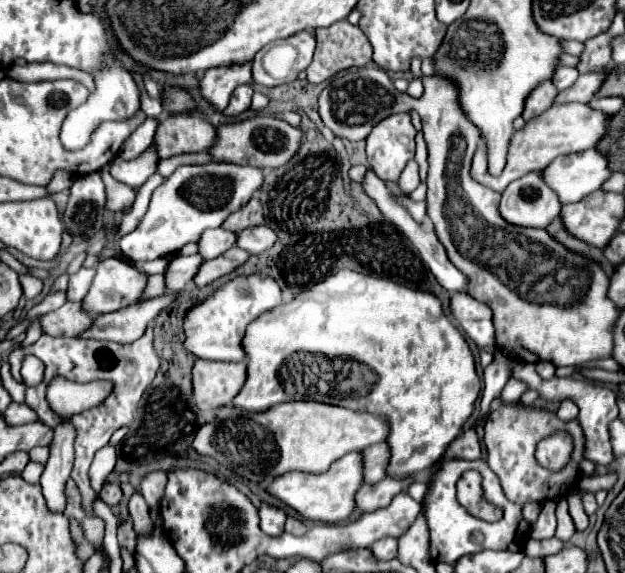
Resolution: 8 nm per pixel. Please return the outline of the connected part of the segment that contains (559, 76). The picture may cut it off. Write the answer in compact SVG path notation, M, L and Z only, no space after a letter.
M558 67L552 75L552 83L558 91L562 91L562 89L568 89L576 81L576 77L578 77L578 71L574 67Z

